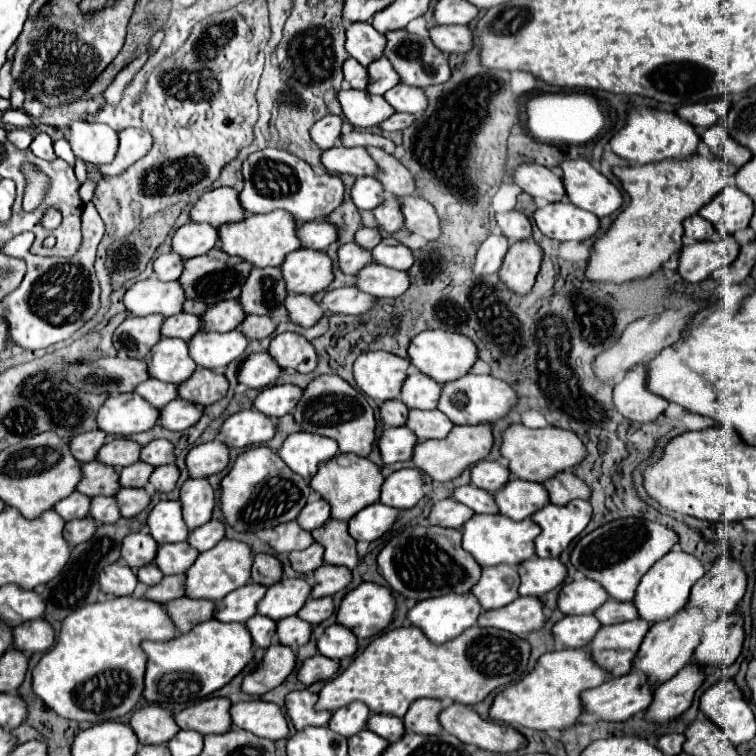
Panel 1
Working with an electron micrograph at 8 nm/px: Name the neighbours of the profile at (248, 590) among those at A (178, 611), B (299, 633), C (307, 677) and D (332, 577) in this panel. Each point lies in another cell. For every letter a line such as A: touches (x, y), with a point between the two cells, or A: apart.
A: touches (214, 610)
B: apart
C: apart
D: apart

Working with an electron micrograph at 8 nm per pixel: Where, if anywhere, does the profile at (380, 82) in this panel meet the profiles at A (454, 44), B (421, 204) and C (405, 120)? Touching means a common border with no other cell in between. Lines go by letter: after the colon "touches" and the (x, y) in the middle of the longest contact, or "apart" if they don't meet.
A: apart
B: apart
C: apart

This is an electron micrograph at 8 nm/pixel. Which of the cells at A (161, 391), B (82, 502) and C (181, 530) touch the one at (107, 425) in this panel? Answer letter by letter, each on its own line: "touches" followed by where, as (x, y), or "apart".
A: touches (147, 401)
B: apart
C: apart

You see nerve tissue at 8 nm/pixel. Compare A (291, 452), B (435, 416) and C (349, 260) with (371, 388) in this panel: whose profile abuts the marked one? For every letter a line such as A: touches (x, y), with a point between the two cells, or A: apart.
A: apart
B: apart
C: apart

